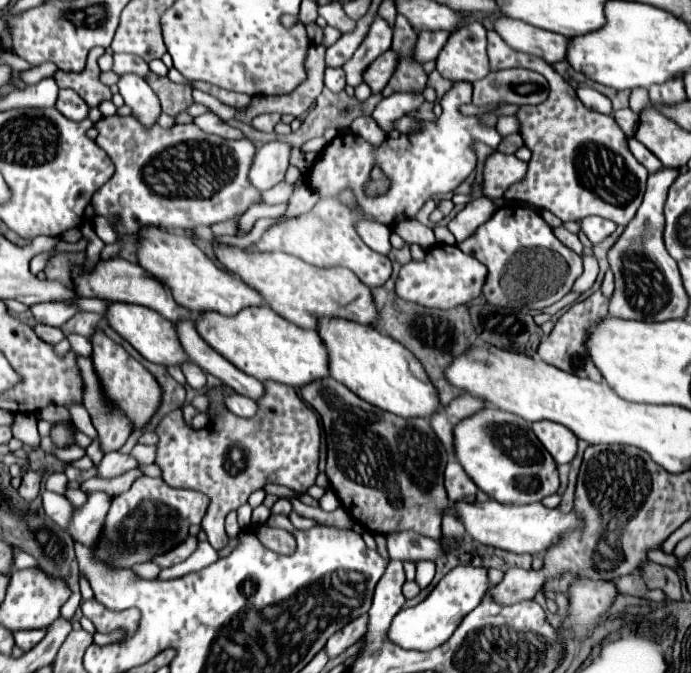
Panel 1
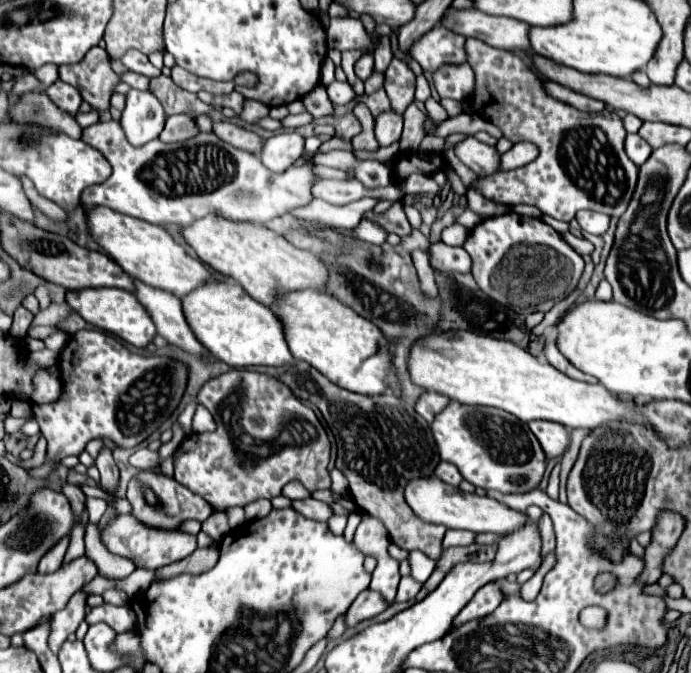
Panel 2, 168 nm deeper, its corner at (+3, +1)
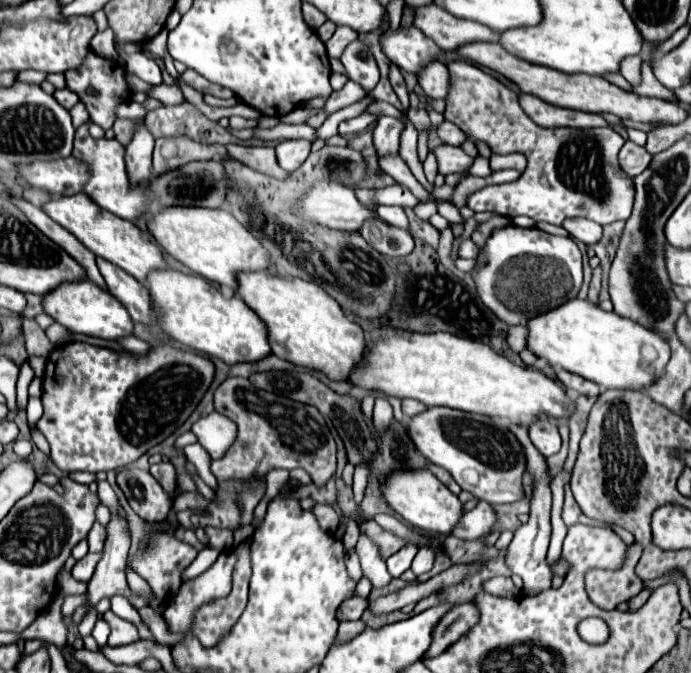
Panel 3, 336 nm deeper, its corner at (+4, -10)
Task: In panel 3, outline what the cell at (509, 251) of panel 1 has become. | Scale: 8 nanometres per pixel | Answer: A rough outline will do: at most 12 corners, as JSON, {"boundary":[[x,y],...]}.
{"boundary":[[505,226],[471,276],[517,326],[577,298],[571,238]]}

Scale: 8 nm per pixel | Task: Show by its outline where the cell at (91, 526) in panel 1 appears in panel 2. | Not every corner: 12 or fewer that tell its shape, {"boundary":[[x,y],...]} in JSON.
{"boundary":[[116,515],[102,543],[136,567],[188,557],[196,537]]}

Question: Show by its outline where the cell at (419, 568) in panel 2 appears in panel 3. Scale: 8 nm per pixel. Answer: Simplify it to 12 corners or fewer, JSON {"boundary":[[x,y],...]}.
{"boundary":[[421,548],[413,558],[415,576],[433,568],[433,552]]}

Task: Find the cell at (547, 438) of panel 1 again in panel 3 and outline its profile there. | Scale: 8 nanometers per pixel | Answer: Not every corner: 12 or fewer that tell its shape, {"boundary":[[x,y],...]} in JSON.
{"boundary":[[539,418],[529,428],[533,446],[545,456],[561,448],[557,426]]}

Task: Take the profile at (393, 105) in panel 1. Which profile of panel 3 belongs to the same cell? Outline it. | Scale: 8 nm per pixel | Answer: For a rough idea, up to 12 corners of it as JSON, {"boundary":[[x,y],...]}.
{"boundary":[[399,154],[379,156],[379,166],[395,182],[405,184],[419,202],[425,188],[415,180]]}

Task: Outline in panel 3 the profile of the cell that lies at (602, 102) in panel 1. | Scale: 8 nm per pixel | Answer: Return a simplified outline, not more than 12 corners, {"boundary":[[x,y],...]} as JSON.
{"boundary":[[519,94],[533,122],[595,128],[607,124],[601,114],[559,108],[537,96]]}

